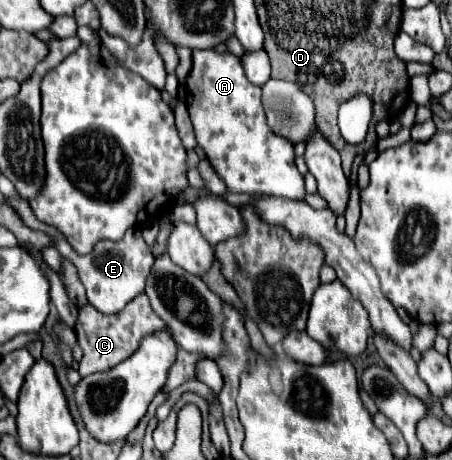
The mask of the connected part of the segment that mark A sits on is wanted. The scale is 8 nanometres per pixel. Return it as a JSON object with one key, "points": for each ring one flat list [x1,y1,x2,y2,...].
{"points":[[192,50,192,70,186,82,188,98,186,106,196,130,198,144,206,150,214,170,218,176,226,182,230,192,248,192,252,194,254,190,266,190,272,188,274,196,292,196,292,198,304,198,304,178,298,172,294,164,294,144,270,130,266,124,266,114,260,102,262,90,246,78,240,58,234,54,220,54,216,50]]}

